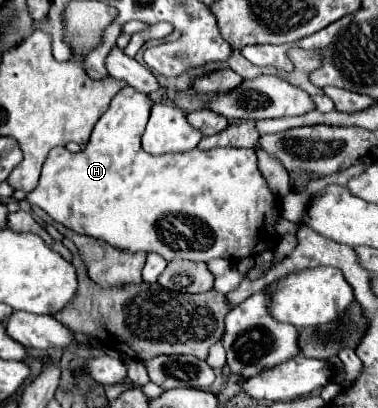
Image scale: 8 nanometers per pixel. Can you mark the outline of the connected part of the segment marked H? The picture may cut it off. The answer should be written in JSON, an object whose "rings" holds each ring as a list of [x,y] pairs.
{"rings":[[[131,86],[121,88],[113,100],[109,102],[107,112],[99,118],[99,122],[93,128],[93,134],[89,138],[89,142],[85,144],[85,148],[77,154],[73,152],[63,152],[63,148],[55,148],[51,150],[47,162],[43,164],[43,172],[41,172],[41,180],[37,184],[37,188],[31,192],[31,204],[39,206],[41,210],[45,210],[55,222],[63,224],[65,228],[83,234],[83,236],[91,236],[97,240],[103,240],[119,250],[125,252],[157,252],[161,254],[165,260],[173,260],[173,258],[185,258],[185,260],[195,260],[195,262],[209,262],[211,258],[241,258],[241,256],[253,256],[257,252],[257,244],[259,244],[259,236],[261,230],[267,230],[275,226],[277,218],[279,218],[279,208],[277,208],[277,200],[267,184],[267,180],[263,178],[263,174],[257,168],[257,156],[253,150],[245,150],[245,148],[213,148],[213,150],[189,150],[189,152],[171,152],[171,154],[161,154],[161,156],[151,156],[141,148],[141,134],[143,134],[148,118],[149,110],[151,110],[151,98],[133,90]]]}

